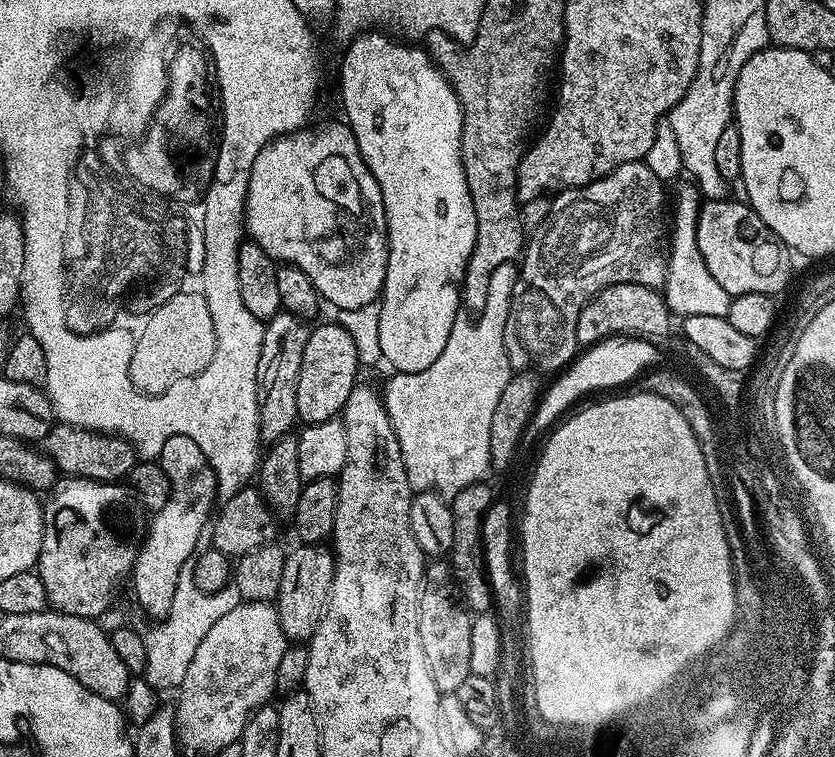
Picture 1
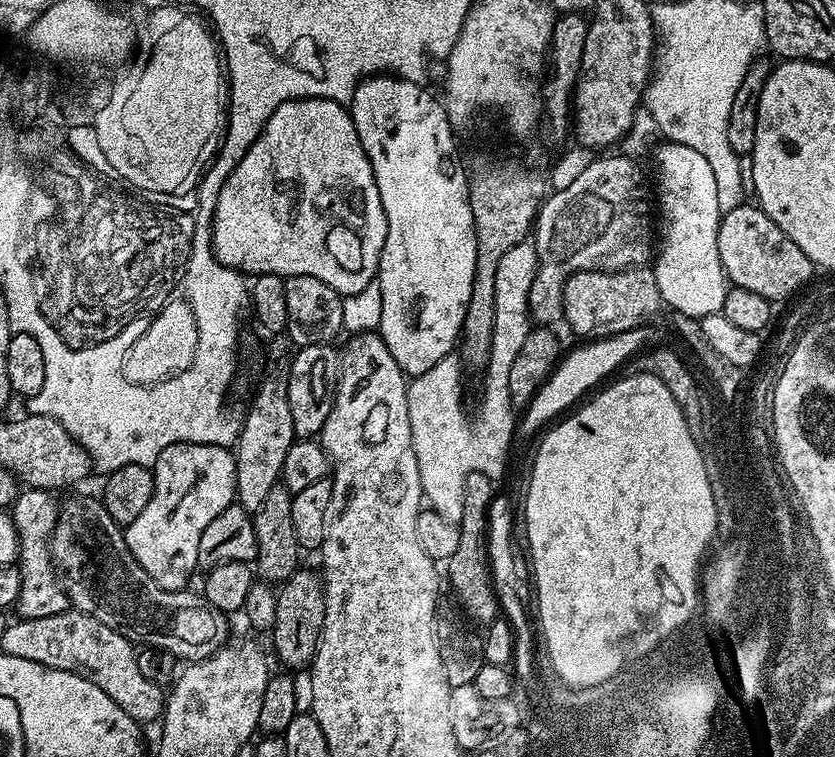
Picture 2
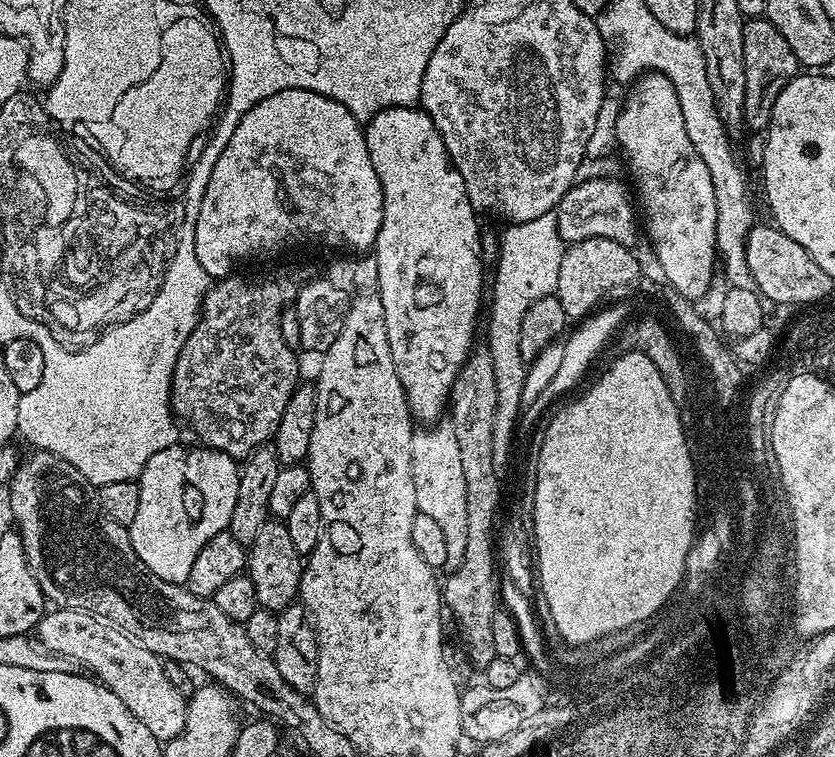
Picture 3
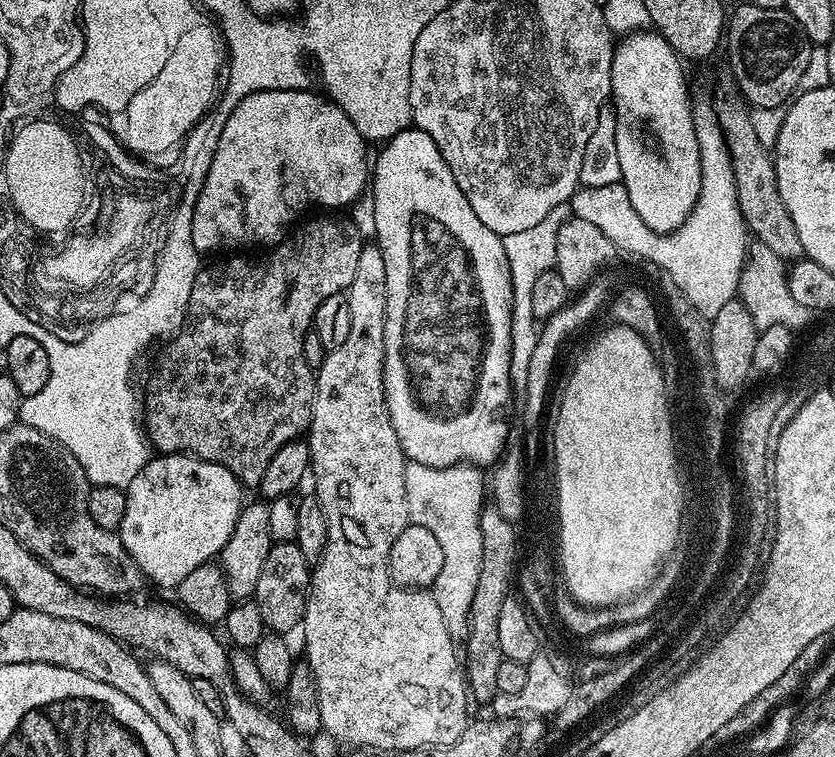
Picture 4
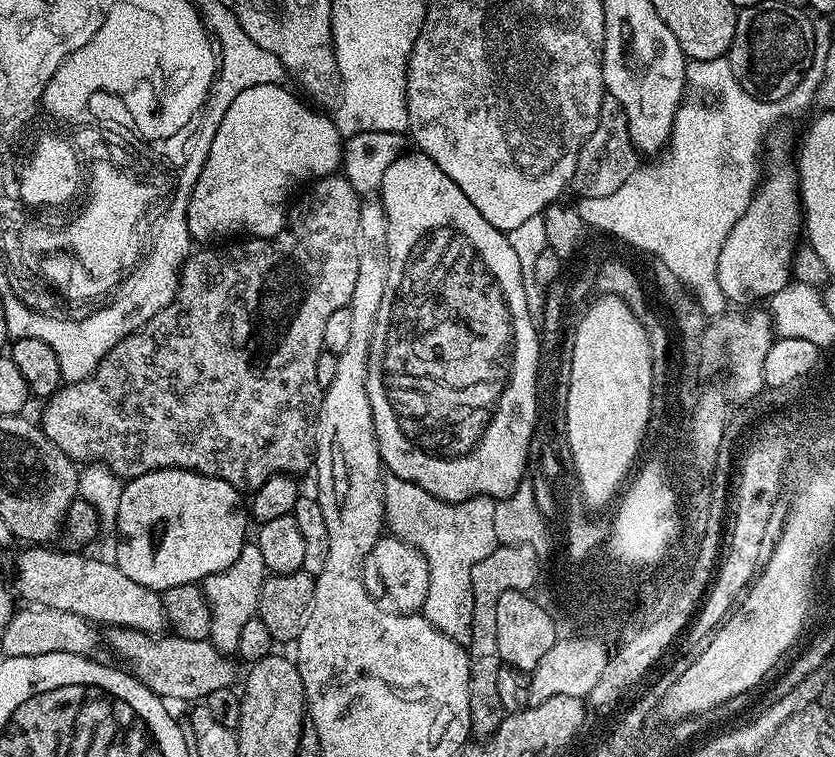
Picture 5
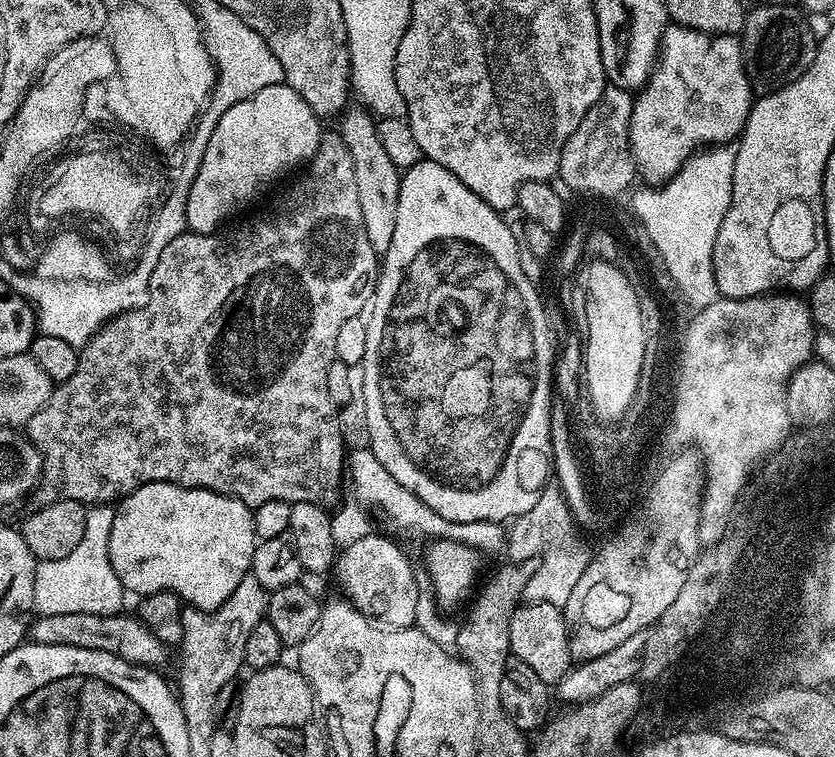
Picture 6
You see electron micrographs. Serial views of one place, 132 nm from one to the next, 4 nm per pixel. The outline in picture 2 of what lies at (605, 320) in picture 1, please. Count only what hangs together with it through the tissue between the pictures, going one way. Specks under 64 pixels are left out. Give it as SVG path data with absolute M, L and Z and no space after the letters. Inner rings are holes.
M648 266L623 268L621 272L576 272L564 287L563 323L582 338L614 337L643 325L662 308L655 271Z

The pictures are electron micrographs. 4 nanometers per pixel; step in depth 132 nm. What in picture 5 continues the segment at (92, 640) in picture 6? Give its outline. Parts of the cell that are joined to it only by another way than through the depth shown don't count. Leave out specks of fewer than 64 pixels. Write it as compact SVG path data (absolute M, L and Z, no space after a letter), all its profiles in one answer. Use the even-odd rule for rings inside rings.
M109 627L107 632L106 644L125 660L123 663L133 675L136 675L154 695L165 701L200 702L214 690L230 688L237 683L236 668L232 665L233 657L229 653L219 652L211 639L187 640L175 634L153 634L139 632L133 628Z

